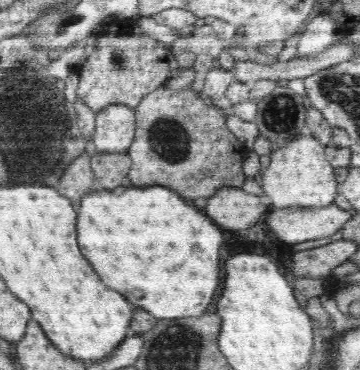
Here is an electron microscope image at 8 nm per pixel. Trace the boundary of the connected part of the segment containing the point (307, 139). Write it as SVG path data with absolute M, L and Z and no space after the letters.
M308 132L296 135L292 140L285 143L281 148L273 148L270 154L271 161L264 169L262 175L264 195L271 199L273 208L322 208L333 204L338 183L335 180L334 167L325 156L324 146Z

